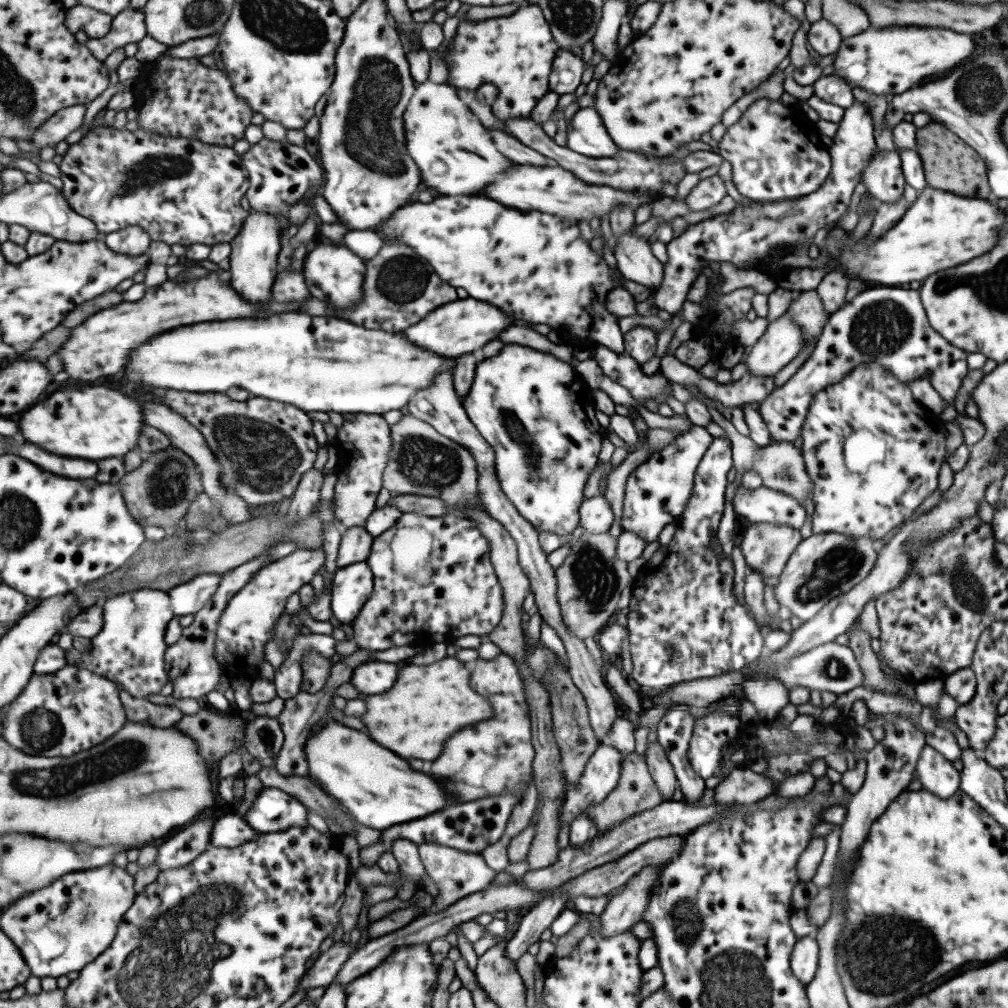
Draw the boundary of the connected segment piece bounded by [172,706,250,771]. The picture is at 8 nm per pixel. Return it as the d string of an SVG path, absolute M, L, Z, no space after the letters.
M203 706L197 714L194 716L183 717L183 720L177 723L177 726L173 724L173 728L178 728L181 732L185 732L187 736L193 737L199 743L199 752L203 756L203 760L206 761L207 766L211 770L216 770L213 768L213 764L218 766L221 764L221 758L227 758L235 752L242 754L246 751L244 748L244 738L247 736L247 724L250 720L243 719L243 716L235 716L235 714L225 714L225 716L219 716L219 714L213 714L209 712Z

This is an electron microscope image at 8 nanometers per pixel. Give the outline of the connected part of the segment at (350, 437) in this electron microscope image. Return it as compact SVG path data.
M343 413L342 426L338 428L339 442L334 445L339 462L336 467L334 514L342 529L365 526L368 517L377 508L377 498L383 487L385 467L391 458L394 440L391 426L382 415Z

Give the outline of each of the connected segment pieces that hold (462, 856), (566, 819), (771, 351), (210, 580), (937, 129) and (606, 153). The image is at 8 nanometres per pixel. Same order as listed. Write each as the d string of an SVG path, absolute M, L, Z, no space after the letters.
M435 843L418 845L419 860L423 865L425 876L428 875L433 880L438 890L438 895L433 901L426 901L430 903L431 910L434 912L442 911L445 907L459 900L459 898L484 889L495 878L495 870L485 865L481 855L477 853L466 853Z
M599 744L587 760L581 775L576 780L577 783L572 785L565 782L564 797L562 798L564 801L558 816L559 823L561 825L569 825L576 816L586 814L585 806L587 804L595 804L610 797L611 793L615 791L617 784L619 784L620 772L625 763L626 757L621 755L615 748Z
M782 313L768 322L764 333L753 346L747 348L741 360L747 365L745 373L773 376L799 354L801 345L803 345L801 329L794 323L789 313Z
M205 573L170 590L169 596L177 617L195 615L213 598L222 581L222 574Z
M928 122L923 127L915 129L914 137L914 151L921 159L927 186L957 194L957 196L971 196L971 198L987 198L989 196L983 160L948 128L941 123Z
M593 107L575 111L566 125L566 135L563 147L589 158L609 158L618 151Z

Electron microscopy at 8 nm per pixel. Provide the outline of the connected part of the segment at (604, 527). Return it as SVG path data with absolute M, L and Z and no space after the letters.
M601 495L584 498L578 506L578 525L583 531L591 534L607 532L612 520L611 507Z

